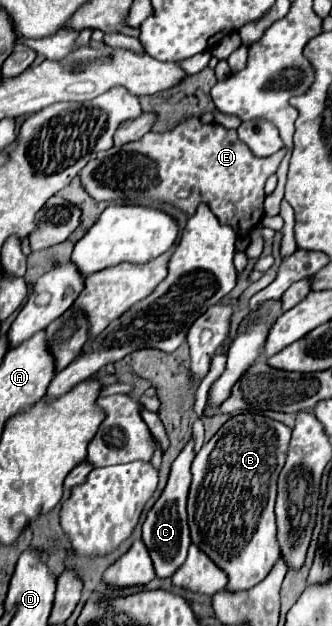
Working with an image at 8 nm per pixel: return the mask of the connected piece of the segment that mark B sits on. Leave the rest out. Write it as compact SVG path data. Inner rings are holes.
M237 414L231 416L215 436L203 444L193 460L193 482L189 488L187 514L191 540L197 544L217 566L229 574L229 590L249 590L259 584L279 558L277 526L275 526L275 496L277 476L285 464L291 440L291 428L283 422L271 420L263 414Z

